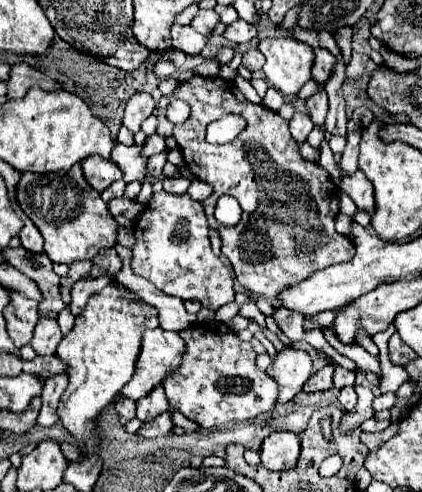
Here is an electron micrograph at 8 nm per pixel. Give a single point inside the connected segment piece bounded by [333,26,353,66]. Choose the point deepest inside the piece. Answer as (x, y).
(343, 36)

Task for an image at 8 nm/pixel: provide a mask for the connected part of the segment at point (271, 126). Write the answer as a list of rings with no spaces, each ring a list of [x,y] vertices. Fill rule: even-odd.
[[[195,76],[179,84],[171,96],[159,100],[157,120],[157,134],[175,136],[187,170],[213,188],[213,194],[203,202],[207,222],[209,228],[219,232],[221,252],[229,258],[245,290],[273,302],[283,288],[291,288],[317,270],[353,258],[353,242],[335,230],[333,216],[339,214],[339,188],[317,162],[307,162],[299,156],[299,144],[289,134],[287,120],[277,112],[249,102],[233,82]],[[173,100],[183,100],[191,106],[187,122],[173,124],[167,120],[167,106]],[[229,114],[241,116],[247,126],[225,146],[209,144],[205,140],[207,122]],[[223,194],[237,198],[243,208],[243,218],[237,226],[223,226],[213,216],[215,204]],[[287,194],[291,194],[291,202],[283,202]]]

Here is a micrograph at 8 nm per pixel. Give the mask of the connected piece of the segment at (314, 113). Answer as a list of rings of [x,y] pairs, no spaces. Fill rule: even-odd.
[[[325,90],[313,94],[313,96],[307,100],[307,114],[311,116],[313,124],[323,124],[323,122],[325,122],[325,116],[327,116],[327,110],[329,110],[329,104],[327,104],[327,94],[325,94]]]

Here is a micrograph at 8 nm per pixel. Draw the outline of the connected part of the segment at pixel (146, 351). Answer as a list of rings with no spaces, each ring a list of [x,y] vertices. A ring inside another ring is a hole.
[[[161,326],[143,332],[135,374],[123,386],[119,396],[127,396],[133,400],[147,396],[151,388],[161,384],[163,378],[171,376],[179,368],[185,350],[185,340],[179,332],[169,332]]]

